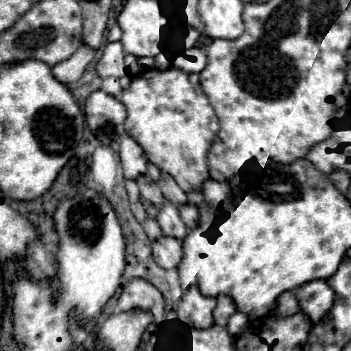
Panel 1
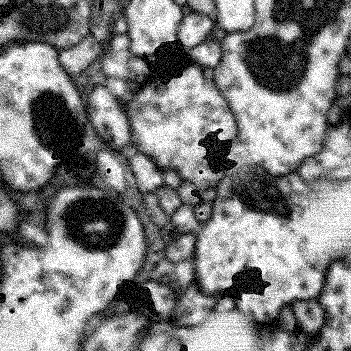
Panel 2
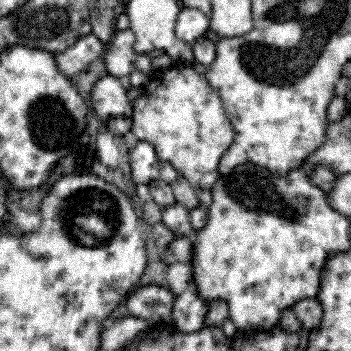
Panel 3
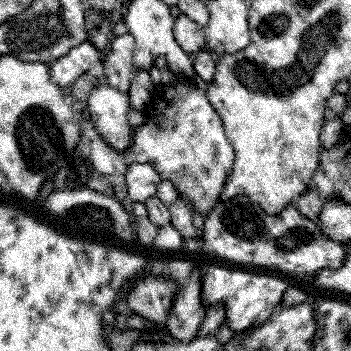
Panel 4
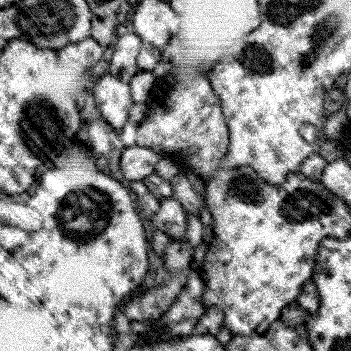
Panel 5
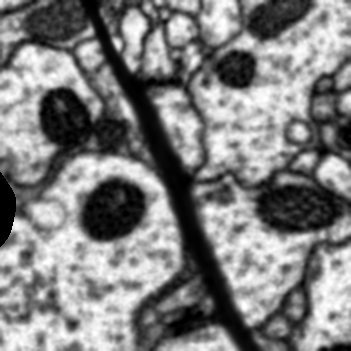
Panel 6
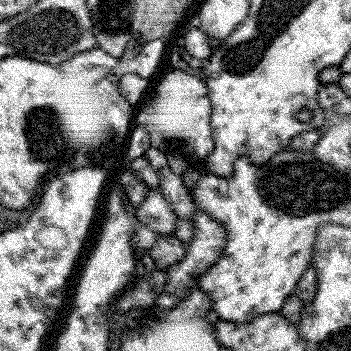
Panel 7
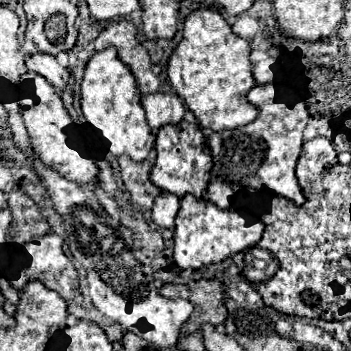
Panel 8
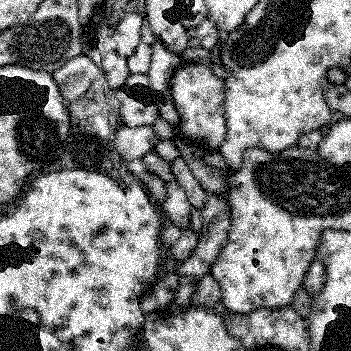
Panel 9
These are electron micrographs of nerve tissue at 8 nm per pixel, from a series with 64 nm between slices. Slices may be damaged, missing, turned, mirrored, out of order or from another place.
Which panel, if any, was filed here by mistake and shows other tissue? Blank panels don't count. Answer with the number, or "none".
8

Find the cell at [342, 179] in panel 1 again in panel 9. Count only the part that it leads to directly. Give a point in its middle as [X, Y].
[311, 140]

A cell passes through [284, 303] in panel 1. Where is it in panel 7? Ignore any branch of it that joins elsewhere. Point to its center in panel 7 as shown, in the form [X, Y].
[293, 308]

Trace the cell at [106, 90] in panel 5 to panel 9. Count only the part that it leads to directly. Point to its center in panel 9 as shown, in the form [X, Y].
[116, 71]

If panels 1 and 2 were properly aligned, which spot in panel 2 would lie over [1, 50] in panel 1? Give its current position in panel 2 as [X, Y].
[10, 29]

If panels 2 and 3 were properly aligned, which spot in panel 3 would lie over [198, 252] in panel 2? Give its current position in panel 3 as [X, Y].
[192, 256]

